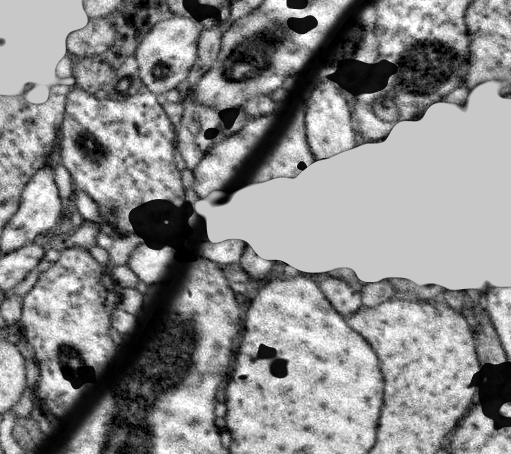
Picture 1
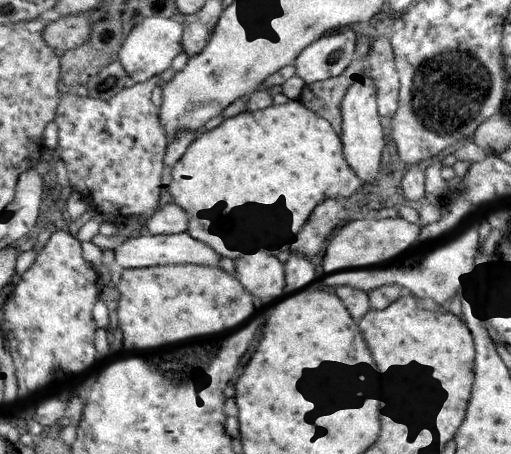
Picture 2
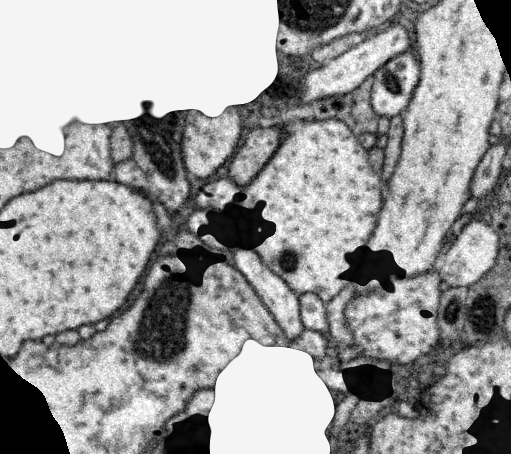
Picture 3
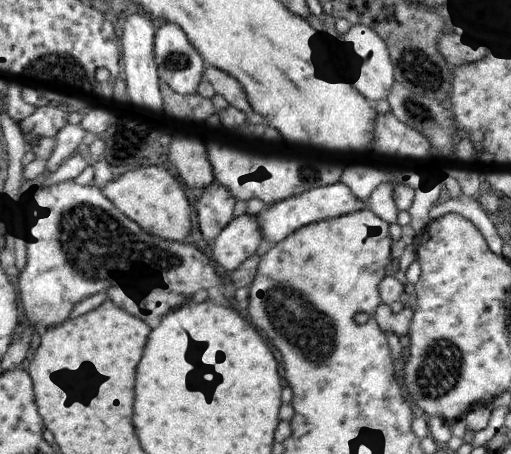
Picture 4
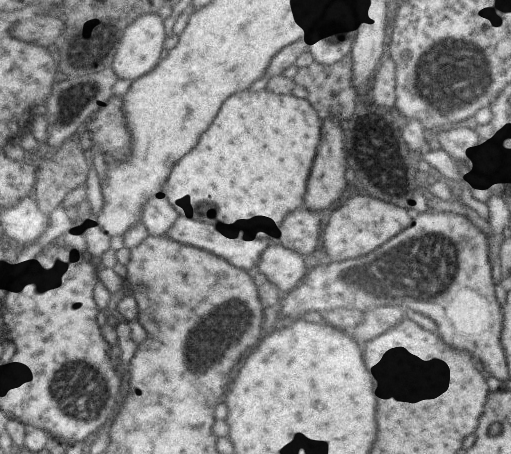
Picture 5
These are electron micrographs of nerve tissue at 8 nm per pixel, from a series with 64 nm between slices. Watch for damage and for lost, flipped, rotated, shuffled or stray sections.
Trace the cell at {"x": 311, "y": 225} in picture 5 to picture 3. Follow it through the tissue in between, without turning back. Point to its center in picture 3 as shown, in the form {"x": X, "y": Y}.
{"x": 222, "y": 193}

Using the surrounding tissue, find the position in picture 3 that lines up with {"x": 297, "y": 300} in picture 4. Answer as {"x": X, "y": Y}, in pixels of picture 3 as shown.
{"x": 186, "y": 301}

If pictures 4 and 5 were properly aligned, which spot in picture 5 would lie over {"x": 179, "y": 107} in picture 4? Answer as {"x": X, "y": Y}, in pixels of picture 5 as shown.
{"x": 327, "y": 77}

